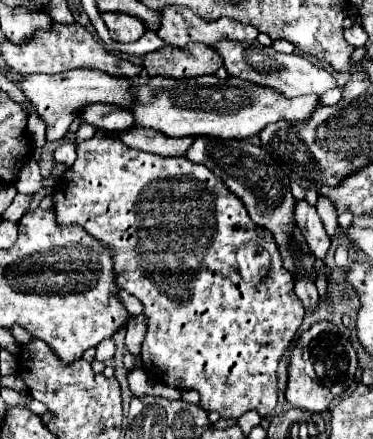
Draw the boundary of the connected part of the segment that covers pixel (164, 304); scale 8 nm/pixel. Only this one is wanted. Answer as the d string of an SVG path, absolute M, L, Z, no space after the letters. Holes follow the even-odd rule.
M99 130L95 134L95 138L77 144L75 164L65 170L65 176L61 176L55 186L53 212L57 216L57 222L81 224L93 238L111 246L113 260L115 260L115 280L117 280L119 288L123 288L123 290L131 292L135 298L139 298L145 306L143 314L149 318L147 334L145 334L145 340L141 346L141 362L143 362L141 368L147 372L147 376L151 380L169 384L179 390L197 390L201 394L201 408L205 408L207 412L215 410L221 414L221 418L239 418L249 410L257 410L263 418L269 418L269 414L275 410L275 404L277 404L277 366L279 366L279 360L285 354L289 342L293 340L295 332L299 330L305 310L293 290L295 280L293 280L291 272L283 268L281 254L277 250L273 235L268 230L253 224L253 220L249 220L245 206L241 204L241 200L237 200L237 196L233 192L229 192L229 188L225 188L223 180L219 180L203 164L193 164L187 158L165 158L165 156L157 156L151 152L133 150L133 148L121 144L117 138L113 138L109 130ZM251 242L257 242L267 254L271 254L269 276L265 276L265 280L241 280L241 276L237 272L237 260L235 260L237 244L251 244Z

